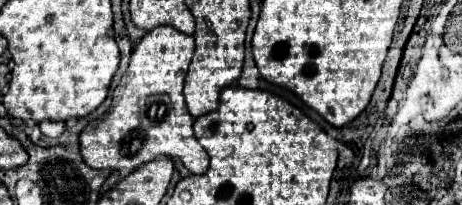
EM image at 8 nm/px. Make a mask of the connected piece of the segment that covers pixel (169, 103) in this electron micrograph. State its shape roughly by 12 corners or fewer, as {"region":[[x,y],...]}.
{"region":[[150,30],[124,94],[80,134],[88,166],[208,170],[186,102],[194,38]]}

